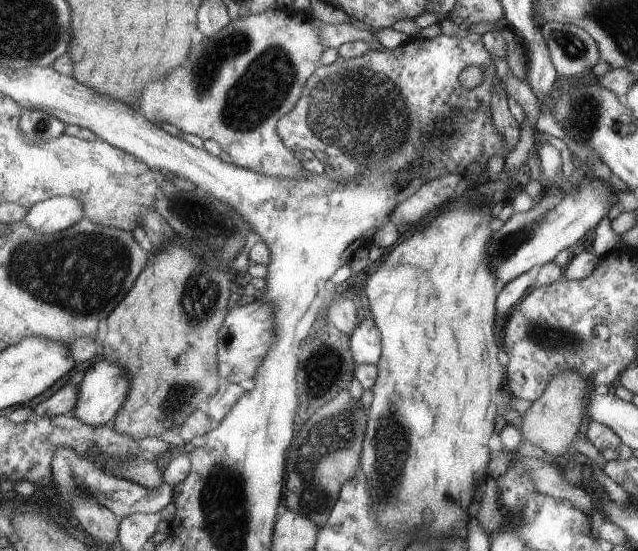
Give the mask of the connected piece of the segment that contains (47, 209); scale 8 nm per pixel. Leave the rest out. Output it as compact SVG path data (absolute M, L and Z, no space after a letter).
M57 195L34 204L23 222L42 235L67 230L84 218L83 204L73 197Z

